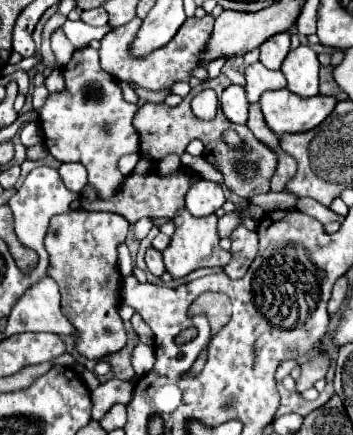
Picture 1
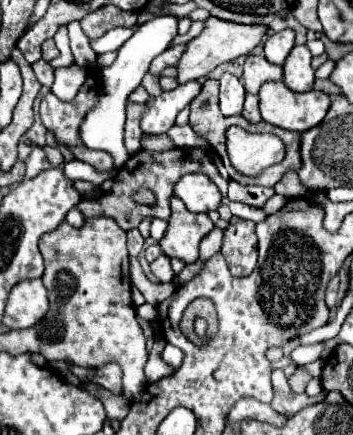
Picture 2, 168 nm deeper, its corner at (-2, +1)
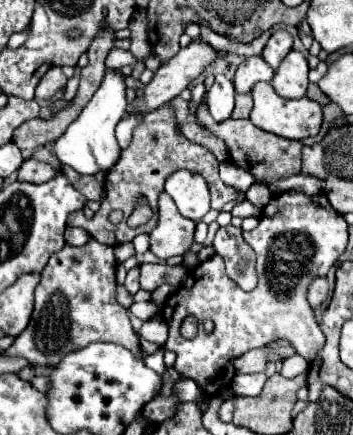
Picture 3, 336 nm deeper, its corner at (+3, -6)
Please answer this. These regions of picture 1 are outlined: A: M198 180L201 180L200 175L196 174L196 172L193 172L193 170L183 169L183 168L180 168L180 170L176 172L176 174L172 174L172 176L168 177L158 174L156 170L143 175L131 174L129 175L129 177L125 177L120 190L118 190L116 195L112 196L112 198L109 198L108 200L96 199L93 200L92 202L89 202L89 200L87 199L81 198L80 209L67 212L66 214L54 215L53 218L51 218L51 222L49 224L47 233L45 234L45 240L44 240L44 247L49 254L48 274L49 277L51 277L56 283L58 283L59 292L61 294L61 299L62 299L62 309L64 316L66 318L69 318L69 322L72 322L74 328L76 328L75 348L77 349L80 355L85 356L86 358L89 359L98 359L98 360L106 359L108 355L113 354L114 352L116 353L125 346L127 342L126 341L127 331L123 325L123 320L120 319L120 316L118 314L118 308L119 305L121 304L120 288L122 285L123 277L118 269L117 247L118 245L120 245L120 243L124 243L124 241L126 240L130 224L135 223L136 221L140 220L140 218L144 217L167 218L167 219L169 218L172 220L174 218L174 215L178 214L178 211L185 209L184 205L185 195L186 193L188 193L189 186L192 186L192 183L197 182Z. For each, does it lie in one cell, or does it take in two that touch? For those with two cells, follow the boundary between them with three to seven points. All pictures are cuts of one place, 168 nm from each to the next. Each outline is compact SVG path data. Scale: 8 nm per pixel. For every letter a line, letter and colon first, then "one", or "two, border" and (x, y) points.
A: two, border (80, 208), (116, 211), (130, 223)

